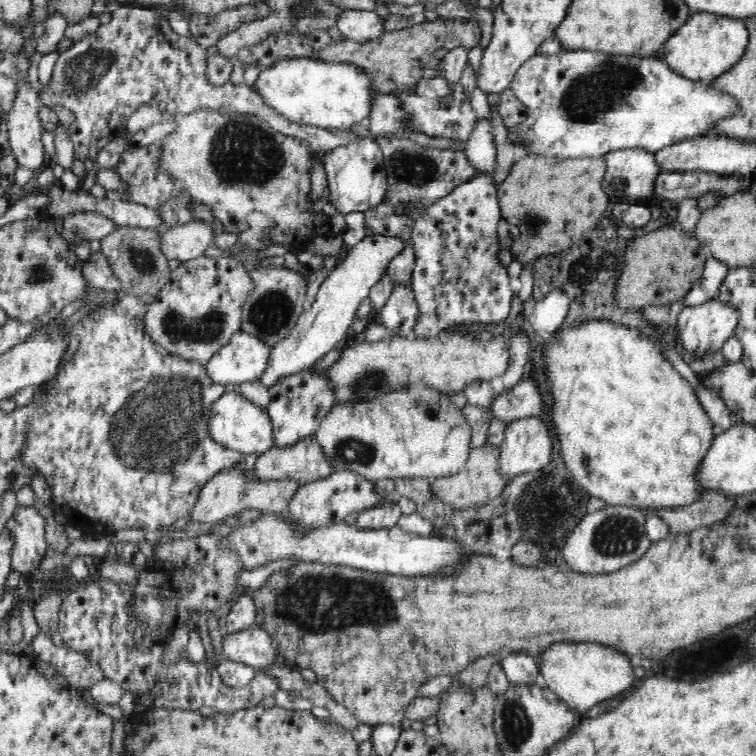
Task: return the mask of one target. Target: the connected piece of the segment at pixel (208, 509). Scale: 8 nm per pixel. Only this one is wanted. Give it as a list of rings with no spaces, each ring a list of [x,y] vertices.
[[[239,467],[235,469],[228,469],[221,472],[211,479],[205,486],[201,487],[200,494],[197,495],[196,506],[189,512],[188,520],[191,517],[193,522],[218,522],[218,520],[224,520],[233,516],[238,516],[246,510],[258,510],[258,511],[271,511],[272,514],[276,514],[277,511],[284,510],[291,498],[295,496],[297,490],[303,486],[303,482],[297,482],[297,480],[276,480],[276,481],[262,481],[258,478],[255,470],[241,470]]]

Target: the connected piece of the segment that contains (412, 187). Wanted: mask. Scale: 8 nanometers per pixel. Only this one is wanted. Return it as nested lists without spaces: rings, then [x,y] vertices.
[[[386,135],[376,137],[376,142],[384,155],[385,172],[388,173],[388,188],[382,201],[378,205],[368,207],[365,212],[365,226],[367,232],[374,232],[380,235],[394,235],[404,242],[404,250],[396,257],[391,258],[386,272],[394,284],[402,283],[403,286],[411,288],[413,267],[415,266],[415,254],[411,241],[412,224],[415,221],[415,214],[412,212],[403,213],[403,208],[411,206],[418,201],[421,209],[436,204],[440,198],[444,198],[460,182],[468,182],[476,169],[470,165],[470,159],[466,153],[460,151],[444,150],[441,148],[420,147],[420,144],[412,142],[400,135]]]

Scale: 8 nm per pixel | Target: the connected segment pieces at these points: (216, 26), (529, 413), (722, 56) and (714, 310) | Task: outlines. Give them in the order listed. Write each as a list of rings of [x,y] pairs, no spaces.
[[[236,10],[222,11],[209,17],[205,14],[194,13],[188,23],[195,36],[196,44],[208,48],[213,44],[216,45],[220,37],[231,31],[228,30],[230,22],[236,24],[236,20],[240,22],[240,18],[242,18],[242,14],[238,14]]]
[[[525,376],[522,381],[503,391],[490,404],[490,419],[515,421],[526,417],[542,417],[545,398],[540,394],[540,384]]]
[[[698,12],[691,15],[688,22],[664,43],[660,56],[680,76],[712,84],[714,79],[728,72],[742,58],[748,41],[749,32],[743,19]]]
[[[717,297],[694,306],[686,305],[677,315],[679,339],[697,356],[721,351],[727,340],[734,336],[737,316],[736,308]]]

